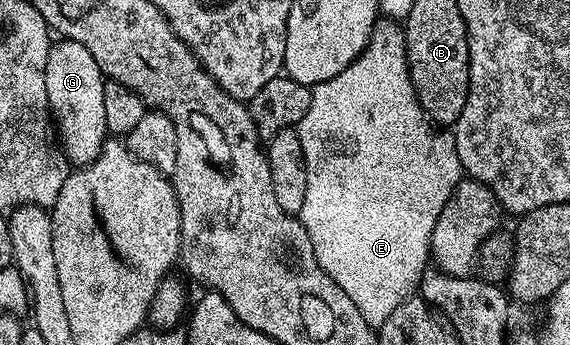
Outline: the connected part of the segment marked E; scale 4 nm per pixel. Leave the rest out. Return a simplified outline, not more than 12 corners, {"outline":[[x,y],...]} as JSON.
{"outline":[[376,21],[297,127],[317,264],[376,328],[465,174]]}

